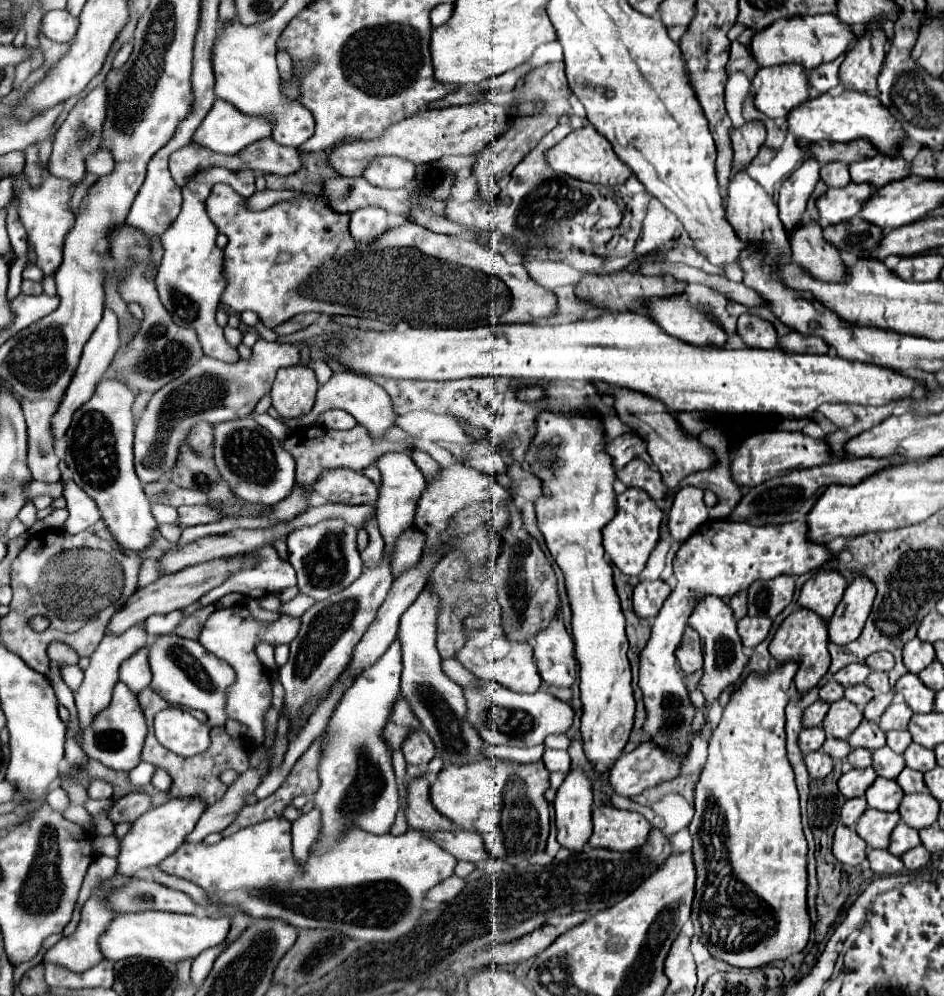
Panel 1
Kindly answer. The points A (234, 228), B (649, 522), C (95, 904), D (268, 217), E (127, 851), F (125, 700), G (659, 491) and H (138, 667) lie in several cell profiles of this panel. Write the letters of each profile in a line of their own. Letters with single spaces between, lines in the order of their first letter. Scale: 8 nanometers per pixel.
A D
B
C
E
F
G
H

